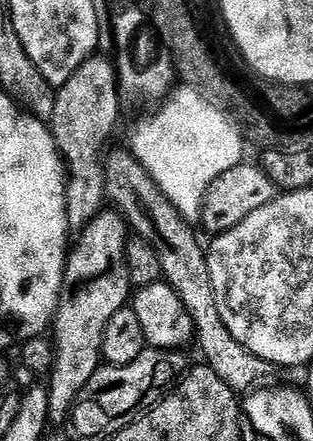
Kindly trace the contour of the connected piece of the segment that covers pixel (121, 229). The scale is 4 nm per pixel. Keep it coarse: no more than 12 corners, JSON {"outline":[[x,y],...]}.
{"outline":[[105,209],[64,266],[48,418],[69,422],[134,291],[130,228]]}

